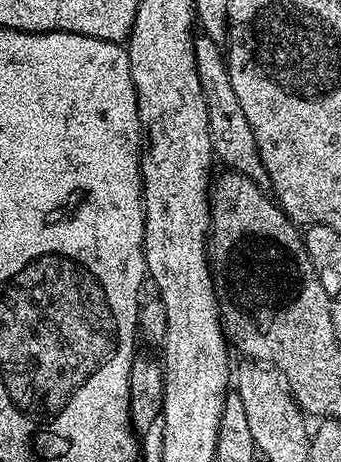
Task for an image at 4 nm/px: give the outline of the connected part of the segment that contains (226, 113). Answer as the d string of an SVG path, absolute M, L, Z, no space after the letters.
M203 35L194 38L194 54L196 55L196 75L200 75L200 91L204 91L204 103L208 107L208 135L212 139L215 158L223 161L227 170L246 176L259 187L267 184L264 163L260 159L260 153L256 147L256 137L252 135L252 127L248 127L248 115L244 115L244 107L240 107L240 98L232 88L232 79L226 66L226 54L223 46Z

